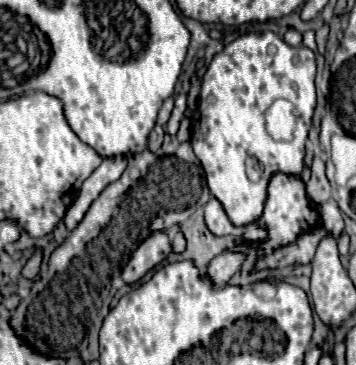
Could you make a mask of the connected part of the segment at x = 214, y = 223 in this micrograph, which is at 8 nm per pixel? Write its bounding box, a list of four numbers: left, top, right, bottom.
[204,198,236,236]

